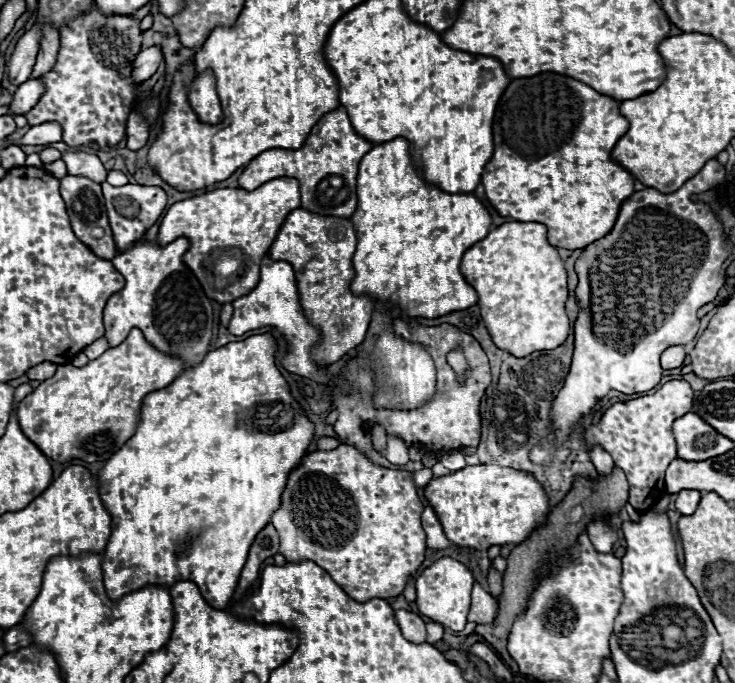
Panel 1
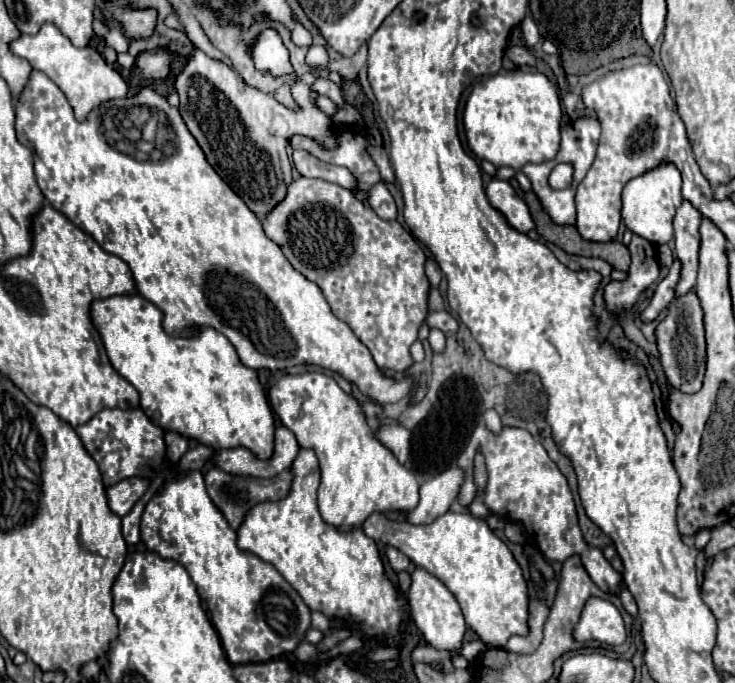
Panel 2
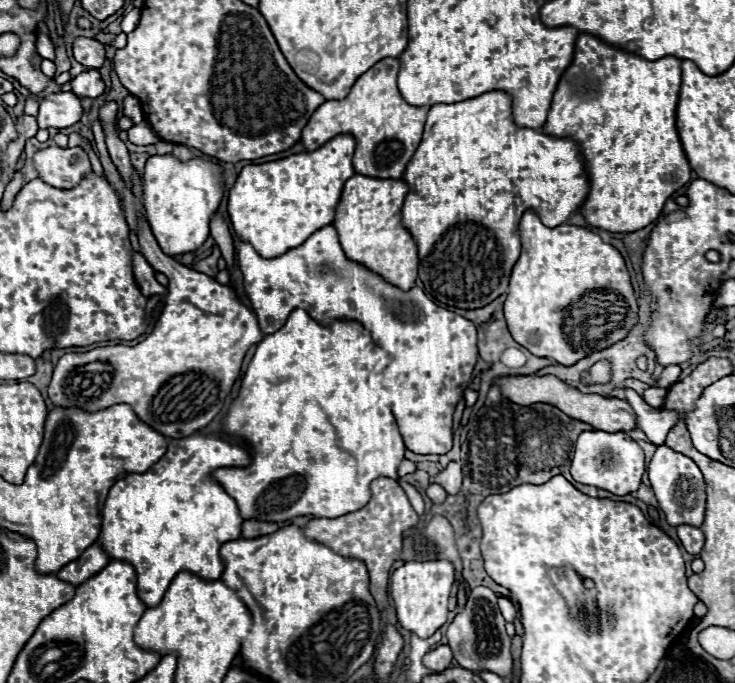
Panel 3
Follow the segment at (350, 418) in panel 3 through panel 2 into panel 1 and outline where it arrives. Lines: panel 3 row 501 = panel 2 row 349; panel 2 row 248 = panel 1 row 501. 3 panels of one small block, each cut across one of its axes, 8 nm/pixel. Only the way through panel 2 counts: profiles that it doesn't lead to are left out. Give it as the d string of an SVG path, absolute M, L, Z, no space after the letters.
M270 332L250 336L242 342L230 342L218 350L210 350L200 364L184 370L170 386L150 392L144 398L142 420L138 424L136 434L104 464L104 468L98 474L100 498L106 504L108 512L112 514L112 534L104 550L104 564L102 564L104 586L112 600L118 600L120 596L140 590L148 584L172 586L176 580L192 580L200 588L202 596L210 606L222 610L230 604L234 588L238 584L238 576L246 564L250 544L254 542L256 534L270 524L272 514L280 508L280 498L286 488L288 476L292 470L298 468L300 460L304 458L308 446L314 440L314 422L304 414L302 406L290 394L288 382L276 368L276 352L278 352L278 342Z

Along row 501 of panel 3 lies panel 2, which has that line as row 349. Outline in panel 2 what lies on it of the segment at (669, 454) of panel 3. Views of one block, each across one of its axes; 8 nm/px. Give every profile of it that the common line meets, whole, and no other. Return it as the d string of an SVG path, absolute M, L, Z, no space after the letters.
M690 290L686 296L674 296L674 300L668 306L668 314L656 326L654 336L668 382L676 386L680 392L686 394L698 392L702 386L706 366L706 342L704 342L704 312L694 290Z

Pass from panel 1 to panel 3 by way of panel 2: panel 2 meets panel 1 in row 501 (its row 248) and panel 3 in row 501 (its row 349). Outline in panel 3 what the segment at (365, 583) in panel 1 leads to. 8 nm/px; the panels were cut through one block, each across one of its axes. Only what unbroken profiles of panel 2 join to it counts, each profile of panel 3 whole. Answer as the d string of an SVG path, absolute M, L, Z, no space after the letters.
M376 478L370 484L370 500L364 508L344 514L338 518L316 518L306 524L306 536L314 536L320 544L326 544L328 548L334 548L340 556L356 558L366 562L368 574L370 574L370 594L376 600L376 606L380 612L388 610L388 578L392 564L398 560L402 552L402 540L404 530L414 528L418 524L418 514L412 510L404 490L398 486L392 478Z

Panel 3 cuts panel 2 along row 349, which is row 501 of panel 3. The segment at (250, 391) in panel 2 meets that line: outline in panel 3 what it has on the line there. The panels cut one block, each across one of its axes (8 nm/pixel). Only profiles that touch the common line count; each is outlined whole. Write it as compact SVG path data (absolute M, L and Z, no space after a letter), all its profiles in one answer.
M192 434L188 438L172 440L168 452L144 474L128 474L124 480L118 480L106 498L102 508L102 526L96 538L96 544L102 544L102 550L112 560L126 560L134 564L138 572L138 598L146 608L154 608L160 604L168 584L178 572L192 572L204 580L218 580L222 576L224 564L220 560L220 546L230 540L240 538L242 518L238 514L238 506L234 498L230 498L224 488L212 480L212 472L216 468L230 466L248 466L250 454L244 446L230 442L222 434Z

